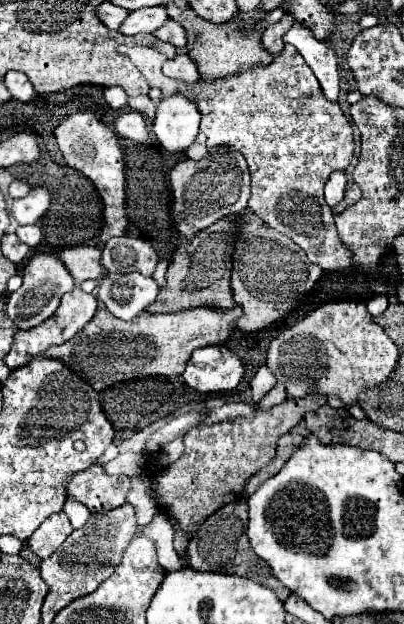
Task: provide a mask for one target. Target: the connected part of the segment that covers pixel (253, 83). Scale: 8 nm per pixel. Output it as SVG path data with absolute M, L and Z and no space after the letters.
M285 44L283 52L265 68L239 70L229 78L221 78L213 82L197 80L191 84L167 78L161 72L161 66L167 60L167 56L157 52L155 48L135 46L129 50L129 56L131 56L131 62L139 68L139 72L147 78L147 82L163 90L163 96L181 92L181 94L187 94L187 98L191 98L199 106L203 116L201 132L207 136L209 148L229 144L229 146L235 146L245 156L251 170L249 210L253 210L265 224L269 224L277 232L283 232L293 242L297 242L305 250L307 258L313 264L321 266L323 270L341 270L353 264L353 254L341 242L335 228L333 210L327 206L323 198L323 186L331 170L347 168L351 162L351 156L355 150L353 130L347 116L341 112L339 104L323 96L323 92L319 90L319 82L315 82L313 70L303 62L303 56L295 50L295 46Z

